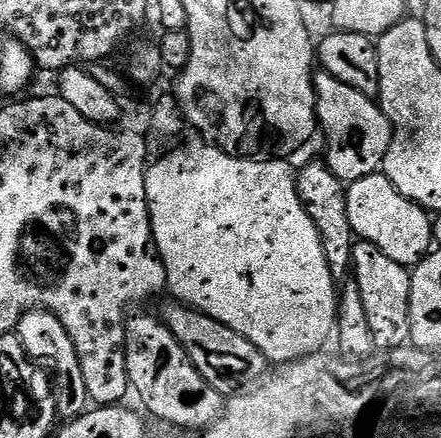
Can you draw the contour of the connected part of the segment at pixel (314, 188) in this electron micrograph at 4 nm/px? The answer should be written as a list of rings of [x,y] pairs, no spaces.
[[[324,160],[309,161],[305,166],[300,166],[297,175],[297,193],[301,196],[303,207],[311,215],[311,219],[319,231],[323,243],[323,255],[327,255],[331,275],[333,280],[338,283],[350,280],[355,244],[351,219],[347,219],[346,188],[346,182],[340,181]]]

